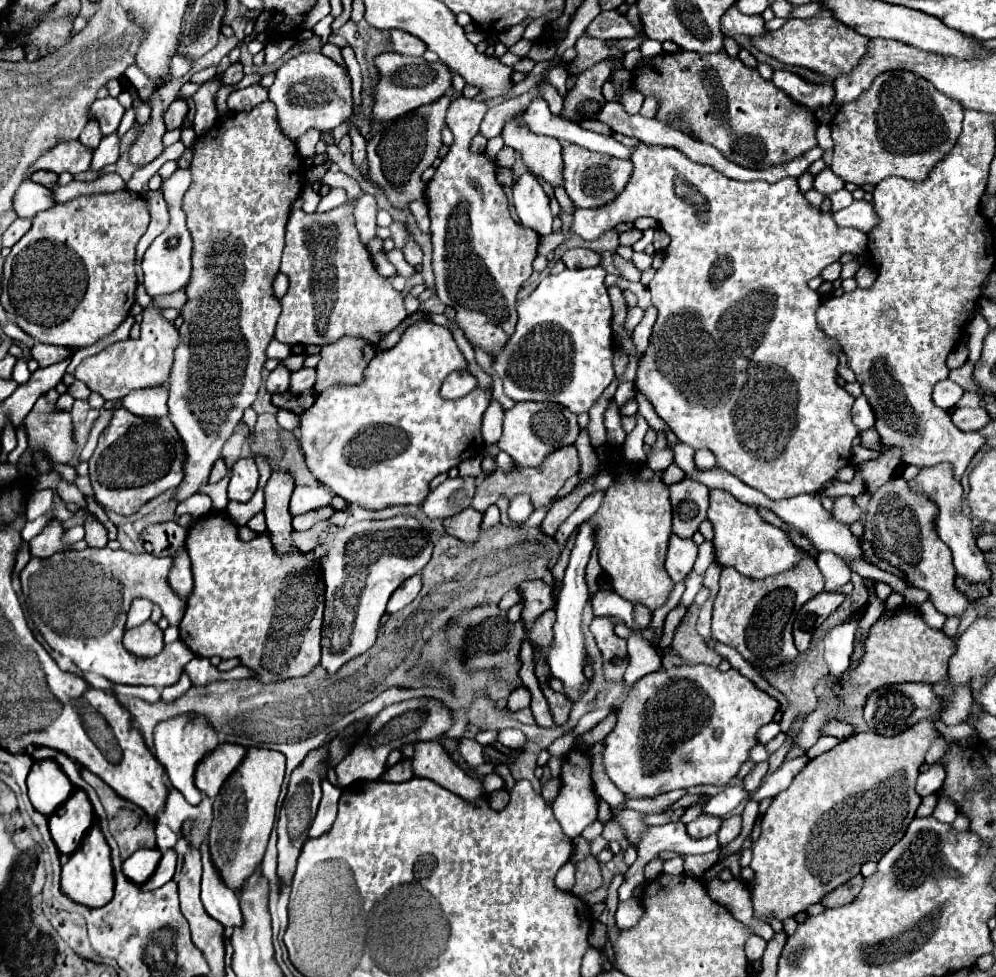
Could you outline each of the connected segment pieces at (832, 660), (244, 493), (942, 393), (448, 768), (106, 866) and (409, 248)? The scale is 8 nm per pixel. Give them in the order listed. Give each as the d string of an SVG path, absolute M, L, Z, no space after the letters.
M846 620L836 628L832 628L832 632L828 632L824 638L824 658L829 672L837 680L850 666L856 626L858 626L858 620Z
M242 458L232 466L232 480L228 486L228 500L248 502L258 490L258 468L252 458Z
M948 378L944 382L938 382L934 386L934 394L932 394L932 398L936 400L936 406L940 406L944 410L952 410L962 396L964 396L964 388Z
M416 742L412 770L416 778L432 780L464 800L476 800L484 792L482 782L468 776L440 742Z
M94 824L90 832L84 836L84 842L76 852L68 856L62 864L62 892L70 896L74 902L80 902L90 908L100 908L108 904L114 896L114 868L112 868L112 856L110 846L100 830L100 824Z
M410 232L406 236L406 246L402 248L402 252L404 252L404 258L410 266L418 266L422 262L422 248L416 244L416 240L412 238Z

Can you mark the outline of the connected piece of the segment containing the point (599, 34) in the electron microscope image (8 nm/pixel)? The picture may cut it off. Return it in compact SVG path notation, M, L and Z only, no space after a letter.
M610 10L610 12L600 12L586 28L586 34L598 40L614 40L614 38L634 38L636 30L622 14Z

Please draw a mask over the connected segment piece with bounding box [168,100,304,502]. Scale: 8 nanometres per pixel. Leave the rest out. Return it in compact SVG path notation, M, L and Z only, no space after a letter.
M270 100L258 104L250 112L232 112L226 118L218 118L208 132L198 136L192 144L190 174L192 184L184 196L182 208L188 216L188 230L194 240L192 278L186 286L188 302L182 308L184 322L178 330L180 344L174 350L168 382L168 416L188 450L188 462L184 464L186 476L174 496L178 502L196 494L198 488L208 482L208 474L212 464L220 458L222 446L232 436L244 410L252 406L262 386L262 368L268 360L266 348L274 338L280 316L280 300L274 296L272 282L280 272L290 208L304 188L302 158L296 150L296 142L282 132L276 106L272 106Z

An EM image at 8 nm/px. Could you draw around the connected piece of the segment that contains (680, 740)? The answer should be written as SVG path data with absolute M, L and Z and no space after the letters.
M682 664L664 672L654 672L654 674L646 674L644 678L640 678L638 682L634 682L626 694L626 698L620 702L620 706L616 708L616 726L614 730L602 740L602 766L608 774L608 778L612 780L612 784L624 792L626 798L646 798L646 796L658 796L662 792L670 792L670 790L680 790L680 788L690 788L690 786L698 786L698 784L728 784L740 770L742 762L748 760L748 750L756 744L756 732L760 726L768 724L772 720L772 716L776 714L776 710L780 708L778 700L774 700L770 694L766 694L764 690L760 690L752 680L748 680L746 676L742 676L738 670L730 668L728 672L720 672L714 666L706 666L706 664Z

